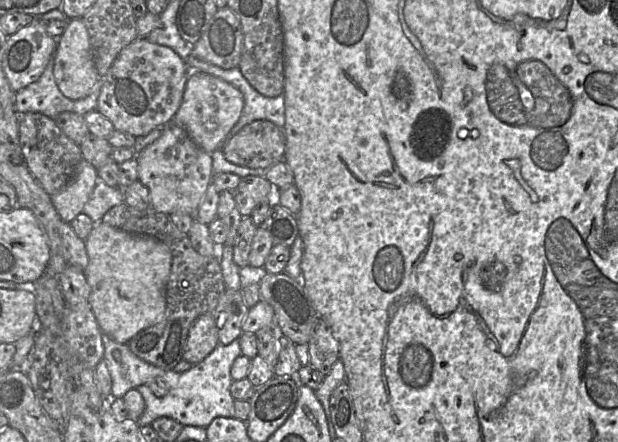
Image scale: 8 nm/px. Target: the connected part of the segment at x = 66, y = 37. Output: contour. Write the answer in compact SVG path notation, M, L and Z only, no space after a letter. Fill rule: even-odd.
M82 18L70 19L65 31L58 38L54 53L53 73L59 90L70 100L87 97L101 78L94 64L88 31Z

